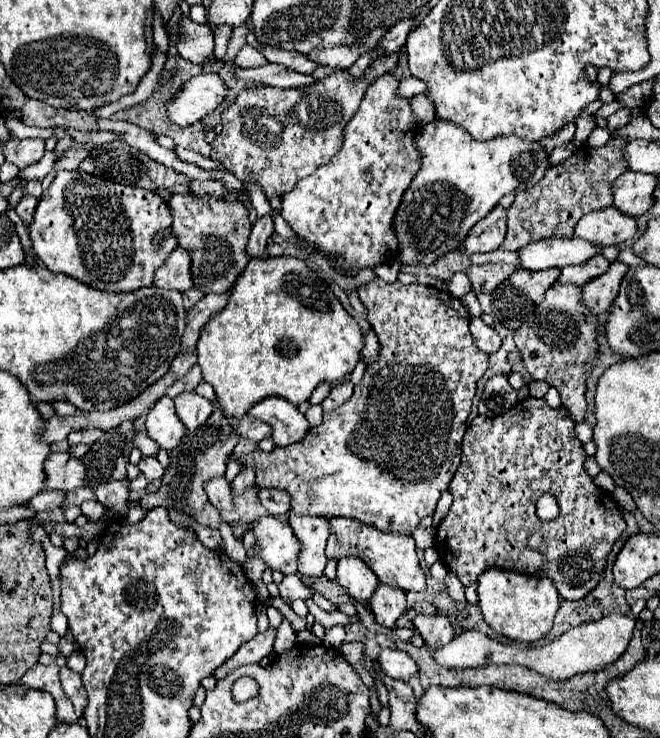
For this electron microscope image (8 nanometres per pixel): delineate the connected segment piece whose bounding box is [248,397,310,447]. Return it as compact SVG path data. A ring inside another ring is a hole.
M268 397L260 401L248 411L248 415L272 425L272 441L280 447L300 441L310 429L298 407L282 397Z

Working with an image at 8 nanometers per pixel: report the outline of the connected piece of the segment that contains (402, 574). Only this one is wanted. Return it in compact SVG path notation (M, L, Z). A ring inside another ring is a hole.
M330 519L330 525L332 525L332 537L328 539L328 545L326 545L328 559L338 561L340 557L352 555L352 557L362 559L376 573L380 583L386 583L402 591L426 589L426 575L420 569L412 537L400 535L400 533L382 533L376 527L370 527L354 519Z

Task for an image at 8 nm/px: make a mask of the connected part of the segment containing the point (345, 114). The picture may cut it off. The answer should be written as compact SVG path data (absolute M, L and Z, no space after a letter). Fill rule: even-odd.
M398 53L382 59L368 69L368 75L354 81L346 71L326 75L324 81L302 89L276 89L258 85L244 89L236 101L222 111L222 133L212 143L210 157L224 163L240 181L256 181L266 197L282 197L298 179L308 177L320 165L326 165L342 147L342 129L356 113L370 83L392 71L398 63Z

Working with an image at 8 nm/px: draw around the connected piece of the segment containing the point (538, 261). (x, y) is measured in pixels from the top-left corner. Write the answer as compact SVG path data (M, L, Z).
M544 239L536 243L524 245L524 249L518 249L518 259L520 259L520 269L526 271L542 271L550 267L566 267L566 265L578 265L588 261L600 253L600 247L578 239Z

